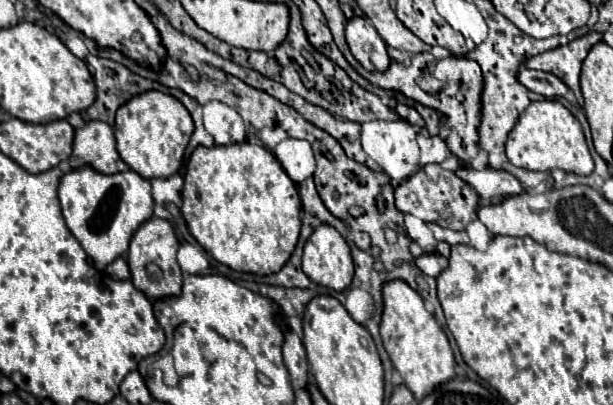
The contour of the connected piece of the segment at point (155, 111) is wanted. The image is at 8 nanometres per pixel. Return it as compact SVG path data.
M147 91L135 95L117 109L115 139L121 159L141 177L171 177L179 171L185 147L193 133L193 119L189 111L171 95L161 91Z

